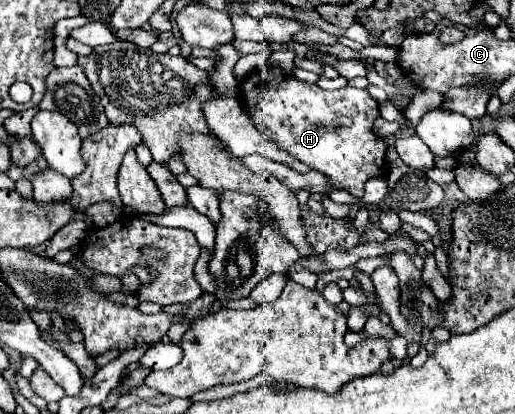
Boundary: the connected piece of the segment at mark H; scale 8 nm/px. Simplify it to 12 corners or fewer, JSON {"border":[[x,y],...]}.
{"border":[[258,70],[248,114],[330,188],[362,198],[386,174],[380,110],[330,92]]}

